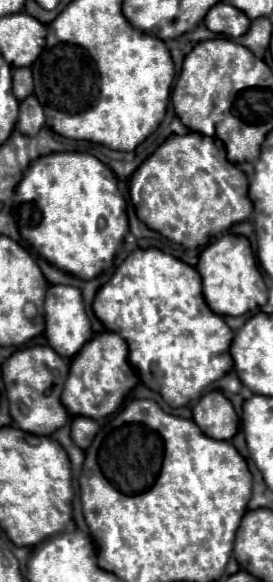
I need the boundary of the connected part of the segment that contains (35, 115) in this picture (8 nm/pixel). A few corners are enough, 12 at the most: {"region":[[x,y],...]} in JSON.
{"region":[[36,96],[20,102],[16,130],[36,136],[44,126],[44,110]]}

